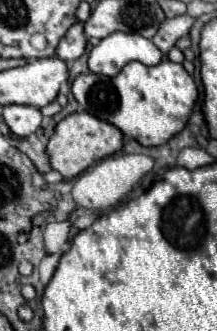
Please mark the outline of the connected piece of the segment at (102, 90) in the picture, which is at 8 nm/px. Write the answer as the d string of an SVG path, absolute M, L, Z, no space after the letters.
M163 58L157 66L129 62L115 78L81 74L73 82L73 96L83 110L105 122L111 122L125 136L135 138L139 144L161 146L185 128L199 92L183 64Z

